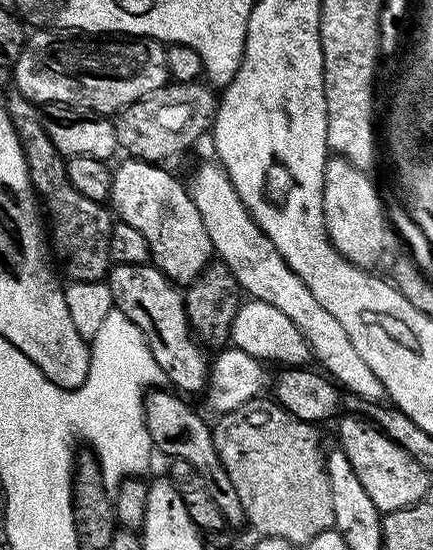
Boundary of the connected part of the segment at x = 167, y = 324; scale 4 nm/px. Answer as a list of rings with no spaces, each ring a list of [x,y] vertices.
[[[150,263],[115,265],[105,280],[115,300],[115,308],[122,311],[145,335],[153,359],[157,359],[157,367],[161,367],[164,378],[168,382],[172,381],[176,385],[172,386],[180,394],[202,394],[207,388],[209,357],[205,355],[204,346],[192,336],[180,286],[174,285],[161,270]]]

